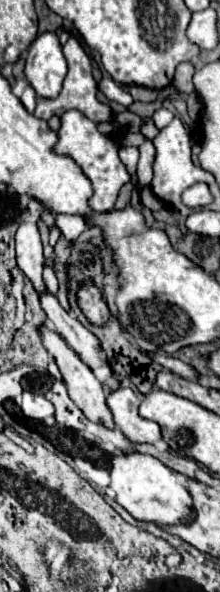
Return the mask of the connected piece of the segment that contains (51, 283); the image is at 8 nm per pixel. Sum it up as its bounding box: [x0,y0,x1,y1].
[44,265,58,295]

